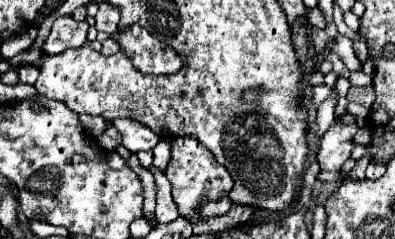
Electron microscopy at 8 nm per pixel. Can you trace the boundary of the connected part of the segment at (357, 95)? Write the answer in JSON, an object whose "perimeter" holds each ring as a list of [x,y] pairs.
{"perimeter":[[[351,85],[346,98],[349,102],[359,103],[366,108],[370,108],[375,101],[376,93],[373,86],[356,87]]]}

